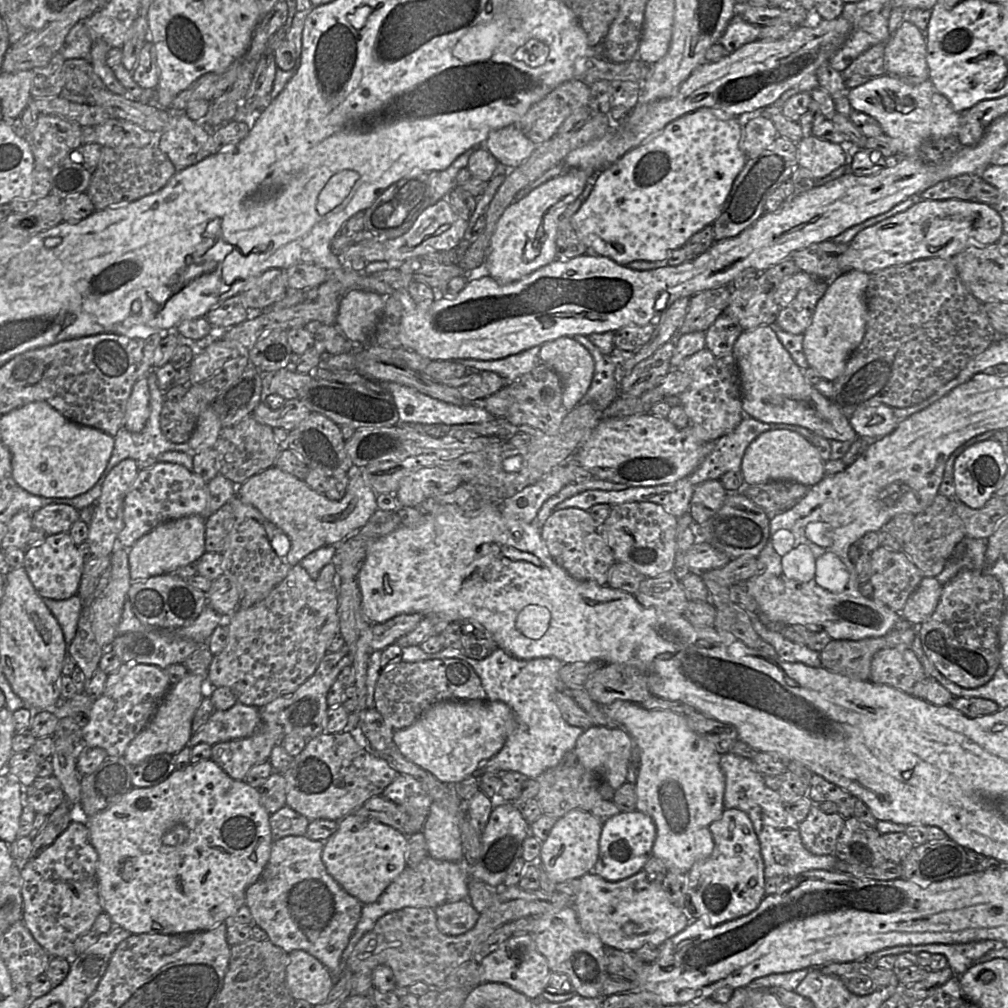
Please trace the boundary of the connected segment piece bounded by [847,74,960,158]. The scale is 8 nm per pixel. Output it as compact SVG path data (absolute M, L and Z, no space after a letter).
M890 74L869 79L848 91L847 98L853 110L874 118L884 134L895 140L895 153L901 157L919 157L922 144L928 139L955 136L960 122L950 101L930 80L913 84Z

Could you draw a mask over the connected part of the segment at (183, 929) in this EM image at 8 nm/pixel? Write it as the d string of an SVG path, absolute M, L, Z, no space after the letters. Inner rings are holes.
M210 758L190 763L183 769L175 769L165 780L155 786L131 787L115 804L87 818L86 824L92 845L98 855L97 881L103 911L110 916L113 925L131 934L192 933L210 930L223 922L231 922L237 910L245 904L246 889L258 880L268 863L273 843L270 814L261 804L259 790L244 780L232 779Z

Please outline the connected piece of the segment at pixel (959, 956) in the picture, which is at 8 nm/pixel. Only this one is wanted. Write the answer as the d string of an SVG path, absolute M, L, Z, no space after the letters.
M982 940L959 944L903 945L879 950L865 956L864 960L879 960L885 956L898 956L902 953L918 954L927 952L944 955L955 976L965 973L979 958L991 950L1003 948L1004 943L995 940Z

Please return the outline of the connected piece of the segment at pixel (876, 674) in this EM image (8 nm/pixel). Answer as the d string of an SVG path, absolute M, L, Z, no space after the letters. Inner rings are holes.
M911 648L878 651L871 661L870 681L884 684L912 695L913 687L927 675Z

